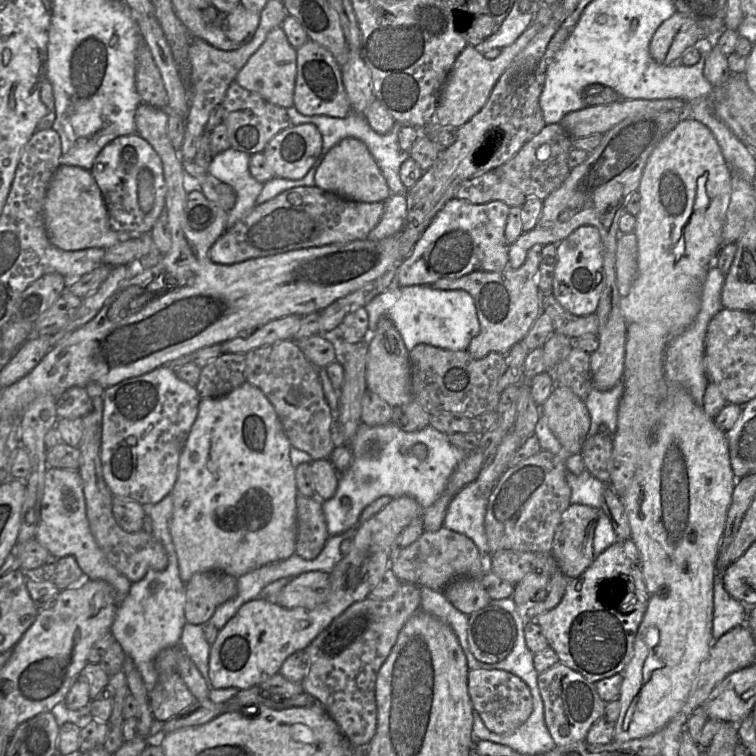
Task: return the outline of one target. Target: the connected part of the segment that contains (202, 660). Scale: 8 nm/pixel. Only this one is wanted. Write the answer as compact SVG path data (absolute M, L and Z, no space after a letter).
M186 623L182 630L180 647L195 663L203 678L209 683L211 645L205 639L203 626Z

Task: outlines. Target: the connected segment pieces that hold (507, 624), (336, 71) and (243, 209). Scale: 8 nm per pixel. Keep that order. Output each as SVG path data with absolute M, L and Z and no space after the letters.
M491 602L469 615L468 646L481 662L494 664L505 659L516 640L513 616Z
M311 39L296 52L293 106L299 113L307 116L326 115L335 118L348 116L351 113L351 106L342 82L341 67L331 52Z
M230 147L214 155L208 173L220 182L229 184L236 191L234 207L228 212L227 229L245 216L254 206L263 189L249 171L250 154Z

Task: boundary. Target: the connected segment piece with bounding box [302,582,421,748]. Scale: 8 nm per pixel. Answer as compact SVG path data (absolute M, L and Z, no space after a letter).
M401 582L398 591L391 598L387 600L378 600L368 596L365 599L355 602L354 604L349 606L339 616L337 616L326 629L324 629L321 633L318 634L317 637L307 646L307 648L305 648L311 660L311 667L309 673L302 681L302 687L304 689L304 692L316 697L321 701L324 709L336 721L342 733L345 735L348 743L352 747L361 747L361 748L367 747L369 742L372 740L372 738L376 733L377 706L375 698L375 684L376 684L377 673L382 664L384 663L384 661L387 659L393 646L395 645L398 635L403 626L405 625L405 623L414 615L414 613L416 613L420 609L420 602L421 602L421 588L412 583Z

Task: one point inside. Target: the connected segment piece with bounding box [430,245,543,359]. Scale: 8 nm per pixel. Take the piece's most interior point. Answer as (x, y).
(508, 302)

